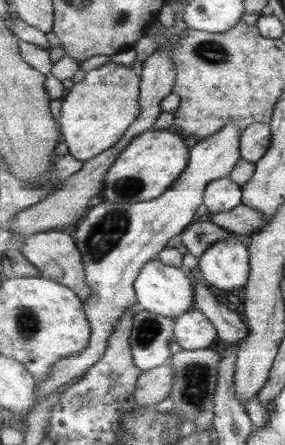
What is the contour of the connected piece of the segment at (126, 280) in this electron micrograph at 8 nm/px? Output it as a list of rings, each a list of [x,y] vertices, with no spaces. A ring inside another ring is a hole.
[[[237,122],[225,126],[221,132],[209,138],[198,140],[192,148],[191,164],[179,182],[167,194],[154,201],[141,203],[122,203],[106,201],[92,207],[76,231],[79,249],[87,264],[89,284],[94,288],[94,295],[86,300],[86,310],[90,316],[94,334],[90,346],[77,355],[67,357],[58,363],[47,381],[39,382],[37,401],[43,400],[50,393],[63,389],[71,382],[86,377],[87,372],[107,354],[111,336],[119,325],[119,320],[131,306],[139,305],[136,283],[142,269],[155,259],[159,259],[169,241],[175,235],[181,235],[197,219],[199,207],[206,203],[206,192],[217,179],[230,178],[233,171],[242,162],[243,128]]]

